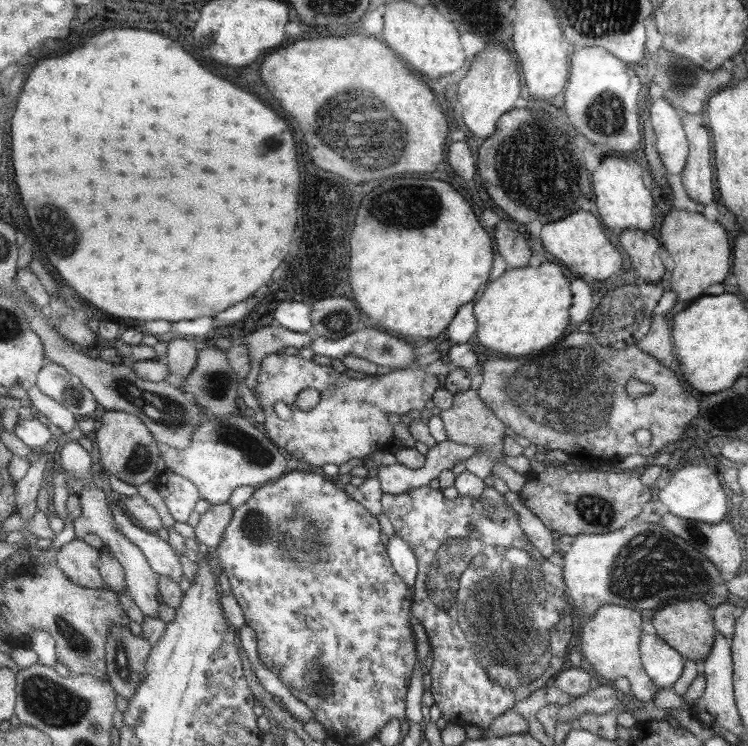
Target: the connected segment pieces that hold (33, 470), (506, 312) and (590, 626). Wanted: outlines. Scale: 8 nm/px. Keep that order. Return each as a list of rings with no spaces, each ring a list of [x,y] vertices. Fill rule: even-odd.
[[[42,452],[40,456],[36,456],[31,462],[27,474],[16,482],[17,514],[22,520],[28,520],[39,512],[36,499],[42,488],[42,480],[45,479],[44,473],[51,465],[51,462],[47,459],[47,453],[49,452]]]
[[[543,262],[538,268],[507,268],[498,279],[488,284],[480,302],[476,302],[474,316],[478,320],[478,326],[475,335],[482,346],[496,350],[500,356],[507,358],[526,356],[554,344],[564,334],[566,326],[570,324],[570,316],[568,316],[570,306],[572,306],[570,282],[558,264]]]
[[[606,604],[598,608],[596,614],[588,617],[588,624],[582,628],[580,646],[584,666],[596,672],[604,683],[613,682],[616,678],[628,678],[634,696],[644,703],[654,700],[658,686],[647,674],[640,653],[640,632],[642,618],[640,611],[624,608],[616,604]]]

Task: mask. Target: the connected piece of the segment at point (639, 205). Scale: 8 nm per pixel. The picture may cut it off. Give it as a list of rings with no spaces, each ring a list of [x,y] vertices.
[[[610,156],[602,160],[592,176],[596,176],[596,208],[604,226],[618,228],[618,231],[624,228],[651,231],[654,224],[654,198],[644,186],[642,168],[638,162],[622,156]]]

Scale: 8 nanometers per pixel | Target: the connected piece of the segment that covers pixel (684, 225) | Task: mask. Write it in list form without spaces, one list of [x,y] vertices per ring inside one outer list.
[[[672,208],[661,227],[664,248],[672,256],[675,268],[671,274],[671,289],[676,292],[679,302],[692,302],[702,297],[710,284],[720,284],[730,272],[730,238],[722,224],[706,220],[702,214]]]

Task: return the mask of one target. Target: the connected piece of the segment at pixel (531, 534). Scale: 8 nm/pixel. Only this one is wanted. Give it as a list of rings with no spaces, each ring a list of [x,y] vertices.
[[[509,490],[504,496],[509,503],[508,506],[519,514],[520,528],[528,536],[531,544],[535,545],[543,556],[552,556],[554,552],[557,552],[559,548],[554,545],[552,531],[533,512],[529,511],[519,498],[519,494]]]

